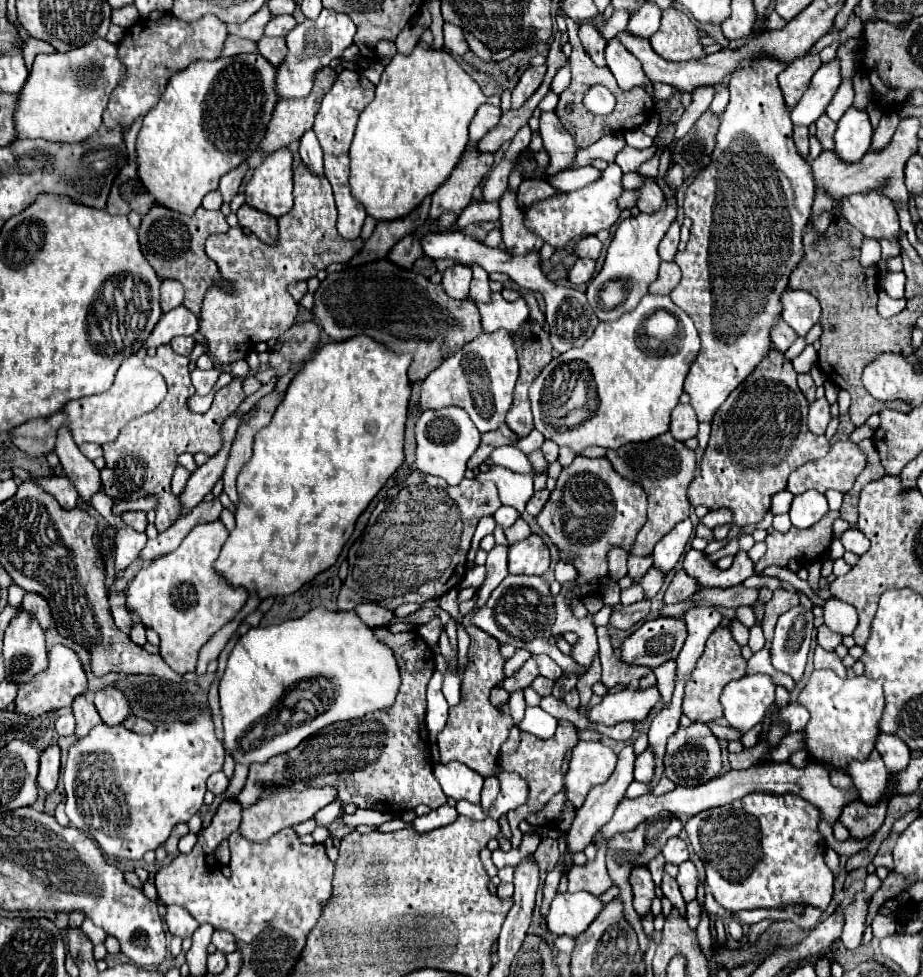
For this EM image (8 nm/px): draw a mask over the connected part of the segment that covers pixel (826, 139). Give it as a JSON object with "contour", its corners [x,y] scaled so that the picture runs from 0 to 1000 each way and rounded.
{"contour":[[[889,118],[889,122],[885,122],[885,142],[889,144],[892,153],[902,153],[902,138],[905,138],[907,126],[900,124],[896,118]]]}

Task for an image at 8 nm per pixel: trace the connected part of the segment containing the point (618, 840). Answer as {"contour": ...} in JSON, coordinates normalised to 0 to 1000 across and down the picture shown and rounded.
{"contour":[[[718,834],[718,836],[712,836],[712,838],[703,838],[703,840],[697,840],[694,844],[690,844],[686,851],[679,851],[679,853],[673,853],[673,855],[664,855],[664,859],[655,859],[658,867],[660,867],[660,879],[658,879],[658,892],[660,892],[660,898],[664,900],[664,904],[673,910],[673,924],[675,924],[675,932],[677,932],[677,941],[681,941],[681,947],[688,951],[690,955],[690,961],[692,961],[692,969],[694,969],[694,975],[699,977],[699,973],[703,971],[703,965],[705,961],[710,963],[710,967],[714,967],[717,961],[717,955],[710,953],[705,958],[701,958],[694,951],[694,941],[690,937],[690,932],[686,930],[684,926],[684,906],[681,906],[681,894],[686,887],[690,885],[701,885],[716,869],[718,865],[723,863],[725,857],[731,857],[736,855],[736,851],[740,849],[740,842],[729,836],[729,834]]]}

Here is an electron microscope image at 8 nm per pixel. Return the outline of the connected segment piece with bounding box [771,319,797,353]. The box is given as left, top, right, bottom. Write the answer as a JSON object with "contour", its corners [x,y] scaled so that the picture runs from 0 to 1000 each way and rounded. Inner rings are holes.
{"contour":[[[844,327],[842,333],[840,333],[840,337],[837,337],[837,345],[835,347],[840,351],[840,357],[846,359],[846,361],[850,361],[857,355],[857,351],[863,347],[863,343],[853,335],[853,331],[848,327]]]}

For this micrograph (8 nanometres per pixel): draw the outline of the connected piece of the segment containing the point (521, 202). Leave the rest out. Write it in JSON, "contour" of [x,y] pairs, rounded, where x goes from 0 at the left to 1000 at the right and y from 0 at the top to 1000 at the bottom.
{"contour":[[[571,183],[562,189],[562,195],[560,195],[560,210],[562,214],[571,214],[575,208],[580,206],[586,206],[586,204],[593,204],[593,202],[599,202],[599,200],[608,200],[610,195],[601,193],[599,189],[595,189],[593,185],[588,183]]]}

